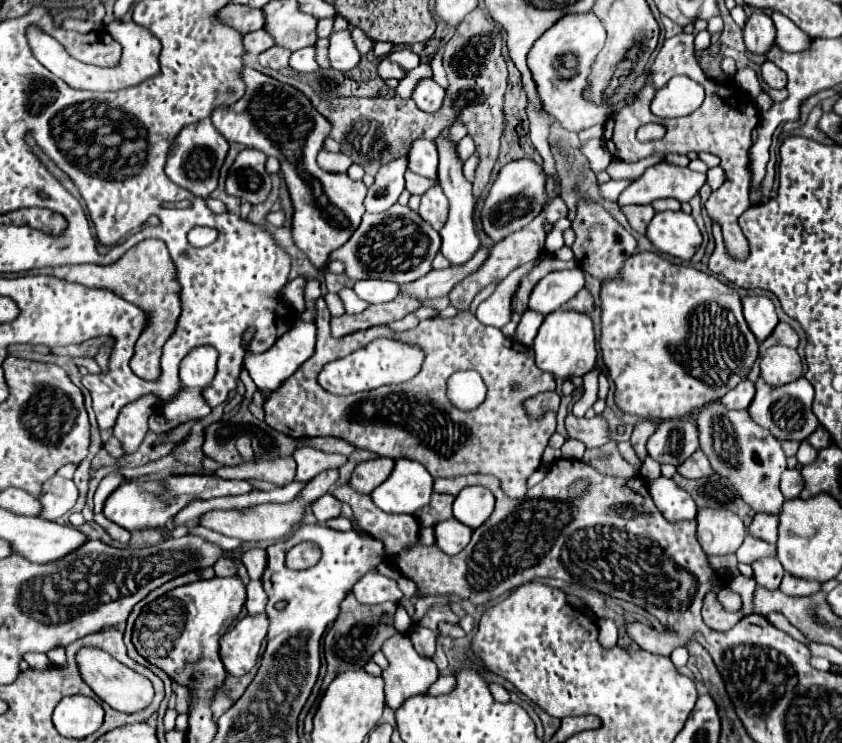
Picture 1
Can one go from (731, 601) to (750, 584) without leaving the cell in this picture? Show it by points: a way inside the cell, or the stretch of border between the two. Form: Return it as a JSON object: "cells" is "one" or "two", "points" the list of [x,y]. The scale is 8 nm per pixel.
{"cells":"two","points":[[725,585],[730,587],[730,589],[733,592],[736,592],[737,594],[741,595],[741,602],[743,602],[741,610]]}

